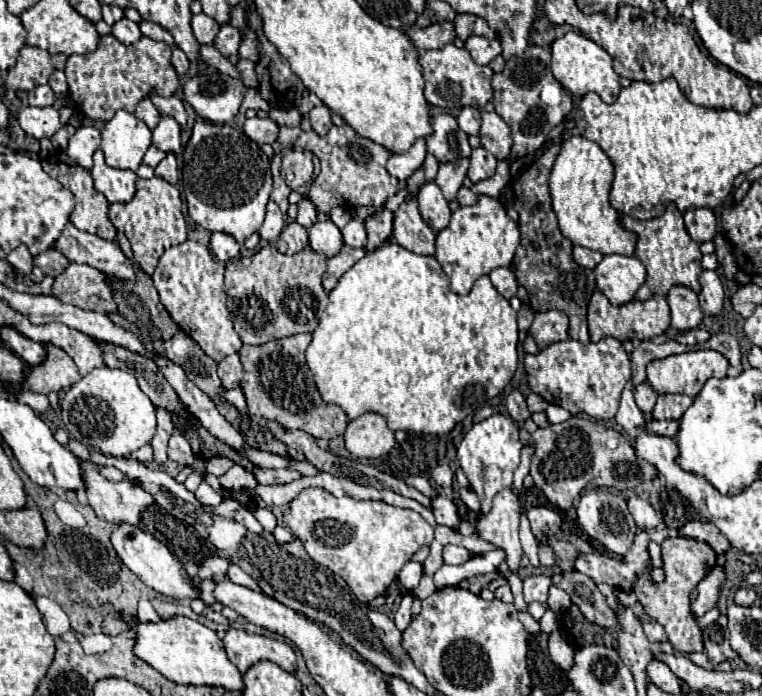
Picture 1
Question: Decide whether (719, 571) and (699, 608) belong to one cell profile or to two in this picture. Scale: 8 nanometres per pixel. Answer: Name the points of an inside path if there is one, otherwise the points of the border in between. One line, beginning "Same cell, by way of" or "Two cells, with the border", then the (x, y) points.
Same cell, by way of (704, 589)

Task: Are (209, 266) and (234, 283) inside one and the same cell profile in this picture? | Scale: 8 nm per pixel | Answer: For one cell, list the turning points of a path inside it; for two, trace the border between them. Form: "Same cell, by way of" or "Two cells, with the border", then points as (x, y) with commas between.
Two cells, with the border (224, 263), (226, 266), (224, 289), (227, 293), (227, 306), (234, 322), (235, 332), (241, 337), (244, 345)

